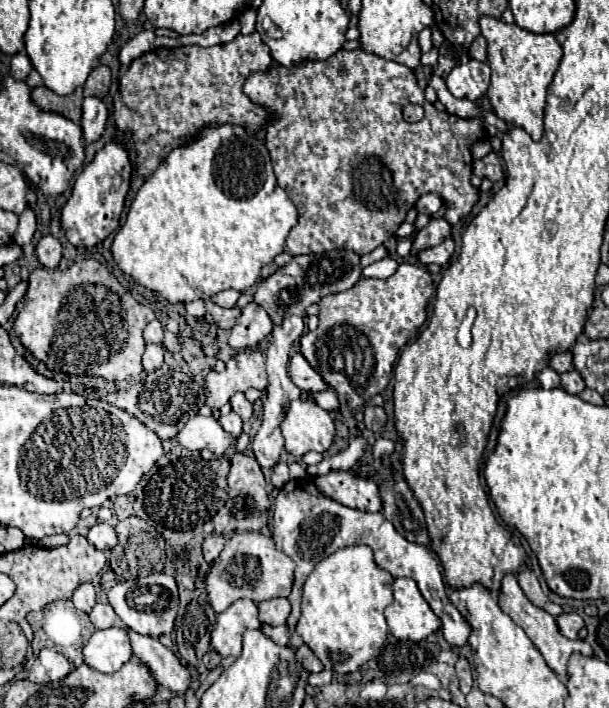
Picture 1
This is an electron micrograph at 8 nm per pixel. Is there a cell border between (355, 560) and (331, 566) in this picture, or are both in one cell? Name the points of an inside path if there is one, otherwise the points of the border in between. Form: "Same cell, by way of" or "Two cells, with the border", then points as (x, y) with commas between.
Same cell, by way of (342, 560)

